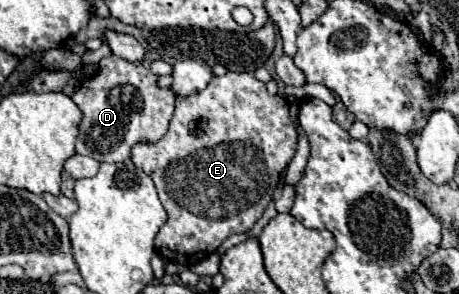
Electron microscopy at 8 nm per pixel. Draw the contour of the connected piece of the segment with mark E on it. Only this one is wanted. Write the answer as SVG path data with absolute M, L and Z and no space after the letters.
M252 74L214 76L206 90L176 100L168 132L154 144L132 148L132 162L146 172L158 190L158 198L168 212L166 224L156 234L156 252L168 262L192 266L210 256L230 234L246 232L262 216L274 198L280 176L296 152L298 132L288 114L284 96L270 96L266 84Z

